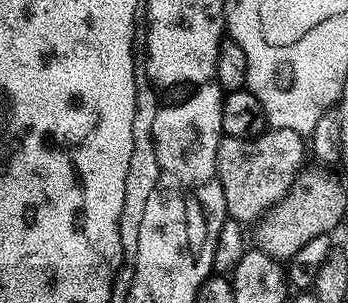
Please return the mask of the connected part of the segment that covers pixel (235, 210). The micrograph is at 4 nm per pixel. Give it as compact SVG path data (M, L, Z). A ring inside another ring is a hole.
M271 128L252 140L224 136L217 146L217 174L221 182L221 190L225 194L228 217L239 221L244 226L258 221L267 209L273 207L291 189L292 182L305 164L303 152L305 156L304 137L284 128Z

